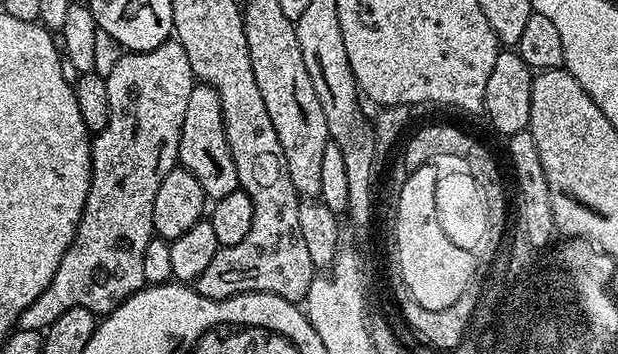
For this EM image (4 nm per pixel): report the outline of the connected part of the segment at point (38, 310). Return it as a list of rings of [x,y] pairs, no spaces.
[[[169,39],[161,43],[161,47],[153,47],[153,51],[124,52],[106,78],[109,123],[101,132],[94,134],[91,142],[91,186],[85,199],[85,211],[73,243],[69,251],[65,251],[57,267],[57,275],[53,275],[53,283],[49,283],[49,287],[45,287],[45,291],[41,291],[41,295],[37,295],[25,311],[21,311],[18,328],[45,331],[73,307],[85,307],[90,313],[106,315],[125,303],[125,299],[132,297],[138,289],[144,288],[143,255],[145,247],[149,247],[151,238],[155,236],[153,203],[165,175],[177,168],[185,107],[197,79],[189,67],[185,47],[181,47],[177,39]]]

